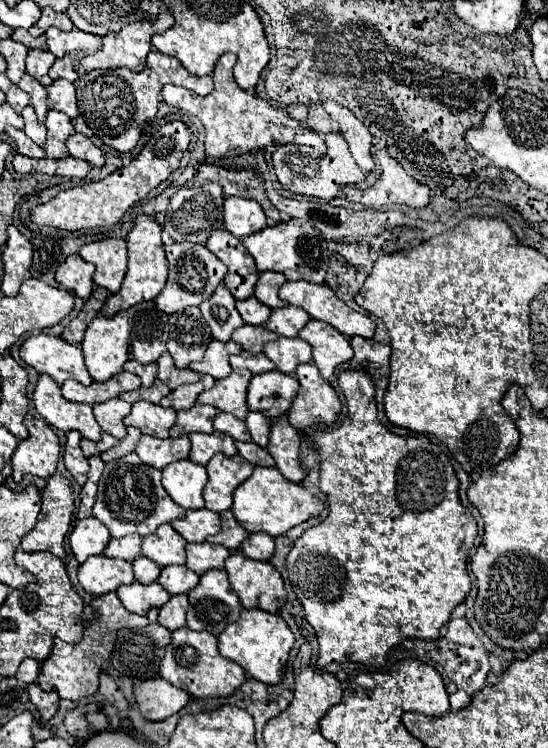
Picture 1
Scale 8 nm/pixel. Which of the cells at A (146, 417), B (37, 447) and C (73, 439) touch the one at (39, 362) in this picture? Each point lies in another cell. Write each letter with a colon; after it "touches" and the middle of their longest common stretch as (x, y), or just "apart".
A: apart
B: apart
C: apart

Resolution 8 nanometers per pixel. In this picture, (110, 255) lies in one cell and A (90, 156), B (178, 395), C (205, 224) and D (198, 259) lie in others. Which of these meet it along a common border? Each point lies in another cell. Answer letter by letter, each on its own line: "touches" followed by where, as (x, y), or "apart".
A: apart
B: apart
C: apart
D: apart

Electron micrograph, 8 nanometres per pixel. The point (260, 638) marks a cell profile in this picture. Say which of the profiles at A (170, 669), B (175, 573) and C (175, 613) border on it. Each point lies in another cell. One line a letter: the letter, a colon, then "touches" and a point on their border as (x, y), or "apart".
A: touches (226, 658)
B: apart
C: apart

